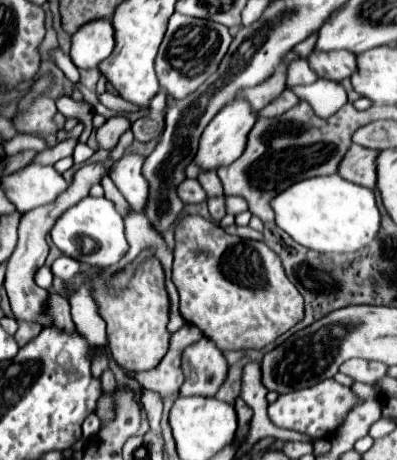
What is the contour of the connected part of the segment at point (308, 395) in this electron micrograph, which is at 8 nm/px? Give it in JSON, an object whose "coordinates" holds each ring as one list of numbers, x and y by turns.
{"coordinates":[[329,378,329,380,323,380,315,386,295,390,289,394,281,394,273,404,269,404,267,412,269,412,269,420,279,428,305,432,313,438,327,438,337,430,337,426,343,422,343,418,349,414,349,410,357,402,359,402,359,398,351,392,351,388]]}

